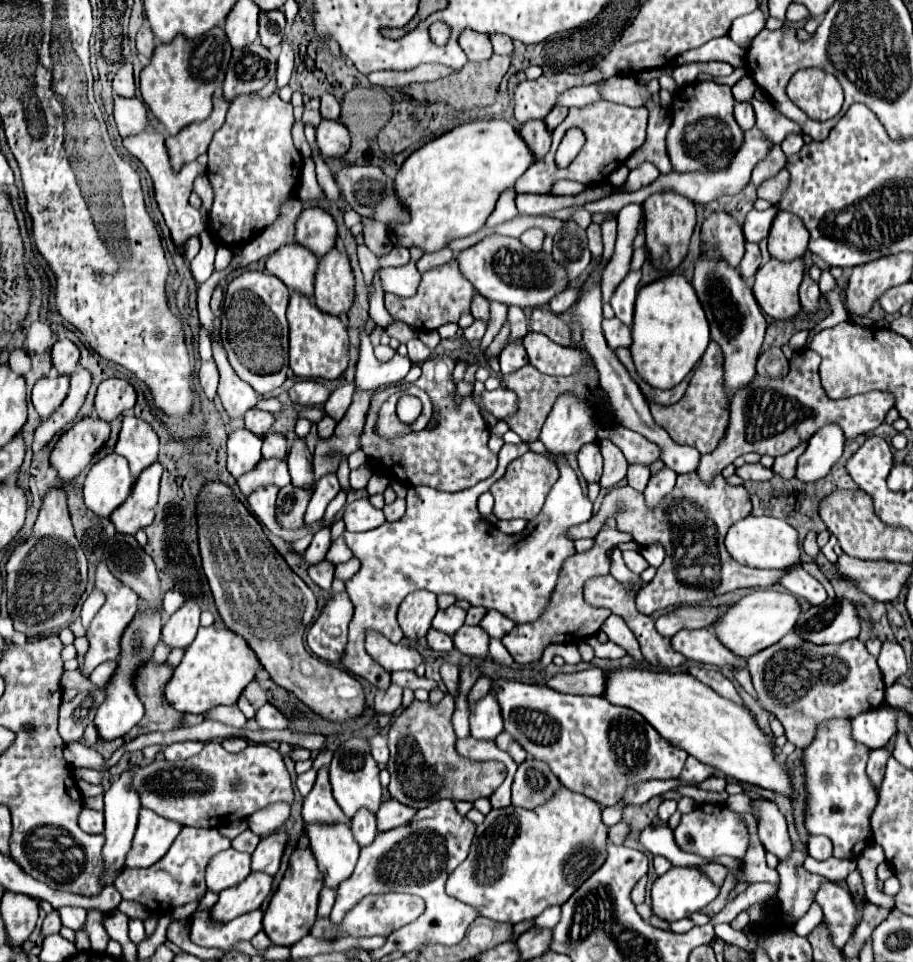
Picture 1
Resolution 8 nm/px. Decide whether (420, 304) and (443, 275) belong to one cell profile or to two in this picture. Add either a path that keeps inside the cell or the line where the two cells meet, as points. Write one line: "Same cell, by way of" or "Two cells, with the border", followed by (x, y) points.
Same cell, by way of (434, 292)

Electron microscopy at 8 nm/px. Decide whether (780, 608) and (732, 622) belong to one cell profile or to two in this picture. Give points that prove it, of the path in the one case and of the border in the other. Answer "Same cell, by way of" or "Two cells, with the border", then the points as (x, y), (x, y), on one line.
Same cell, by way of (757, 617)

